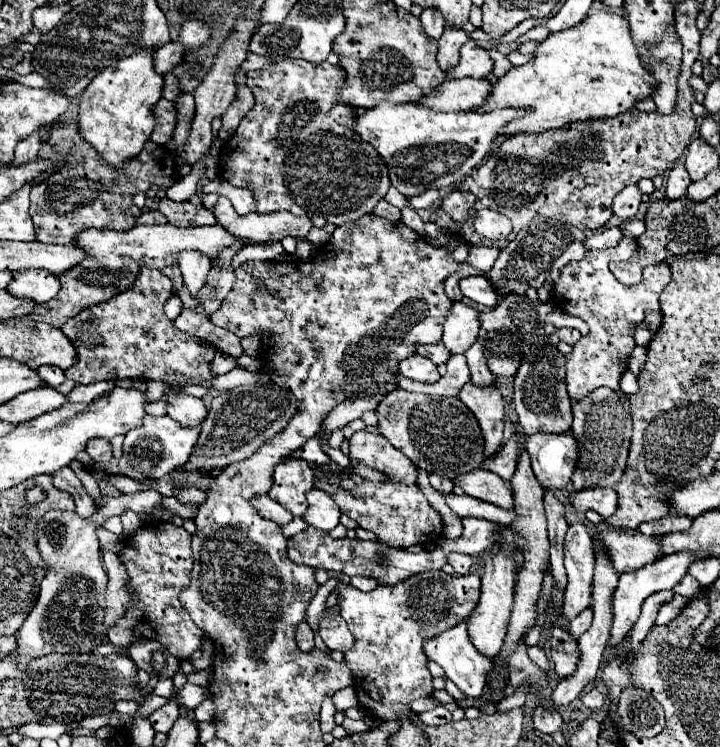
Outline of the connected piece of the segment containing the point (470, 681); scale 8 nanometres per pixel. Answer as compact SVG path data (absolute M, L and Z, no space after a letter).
M462 622L460 626L454 626L452 630L446 630L442 634L438 634L436 638L430 638L424 642L424 654L428 660L436 662L438 666L442 666L442 670L446 672L446 678L450 678L462 694L478 698L482 694L482 688L486 684L486 674L492 668L492 662L478 654L476 648L472 646L468 634L466 634L466 622Z

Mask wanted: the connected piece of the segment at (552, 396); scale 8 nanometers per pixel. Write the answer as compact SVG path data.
M508 294L508 298L504 298L496 308L480 314L484 330L510 330L522 342L524 358L514 376L514 408L518 424L526 436L536 432L560 434L572 426L570 398L564 382L566 362L560 350L550 342L550 336L544 332L544 320L552 310L552 302L532 302L526 294Z

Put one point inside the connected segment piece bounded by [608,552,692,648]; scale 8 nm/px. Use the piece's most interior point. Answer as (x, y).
(632, 590)

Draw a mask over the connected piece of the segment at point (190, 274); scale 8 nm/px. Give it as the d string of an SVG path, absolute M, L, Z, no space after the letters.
M184 250L184 254L180 254L178 258L178 268L182 272L186 288L192 294L198 294L212 266L210 266L210 258L204 258L204 254L196 254L196 250Z

